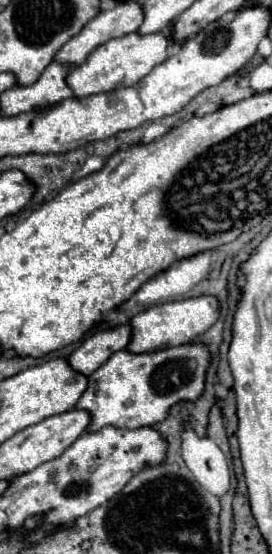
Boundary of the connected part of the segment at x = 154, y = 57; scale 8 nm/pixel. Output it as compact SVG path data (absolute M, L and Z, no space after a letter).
M129 33L117 39L111 39L103 45L99 45L83 65L73 67L67 75L67 85L71 87L75 99L85 99L97 93L113 91L119 87L131 87L141 77L145 77L155 65L165 61L165 49L169 47L169 39L163 33L151 33L151 35L139 35L139 33Z

